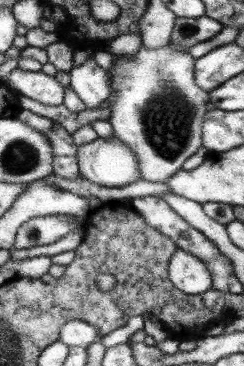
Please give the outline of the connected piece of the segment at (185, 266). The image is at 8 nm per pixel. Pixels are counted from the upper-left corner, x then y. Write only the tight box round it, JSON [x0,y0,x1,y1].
[167,249,212,295]

